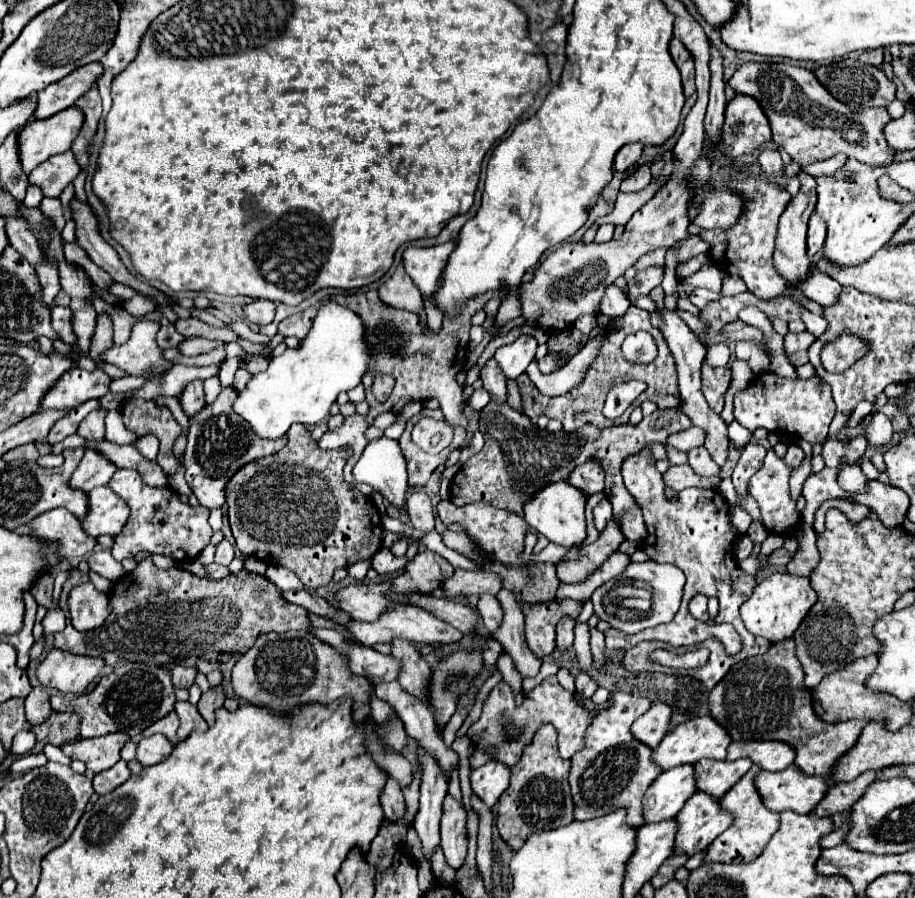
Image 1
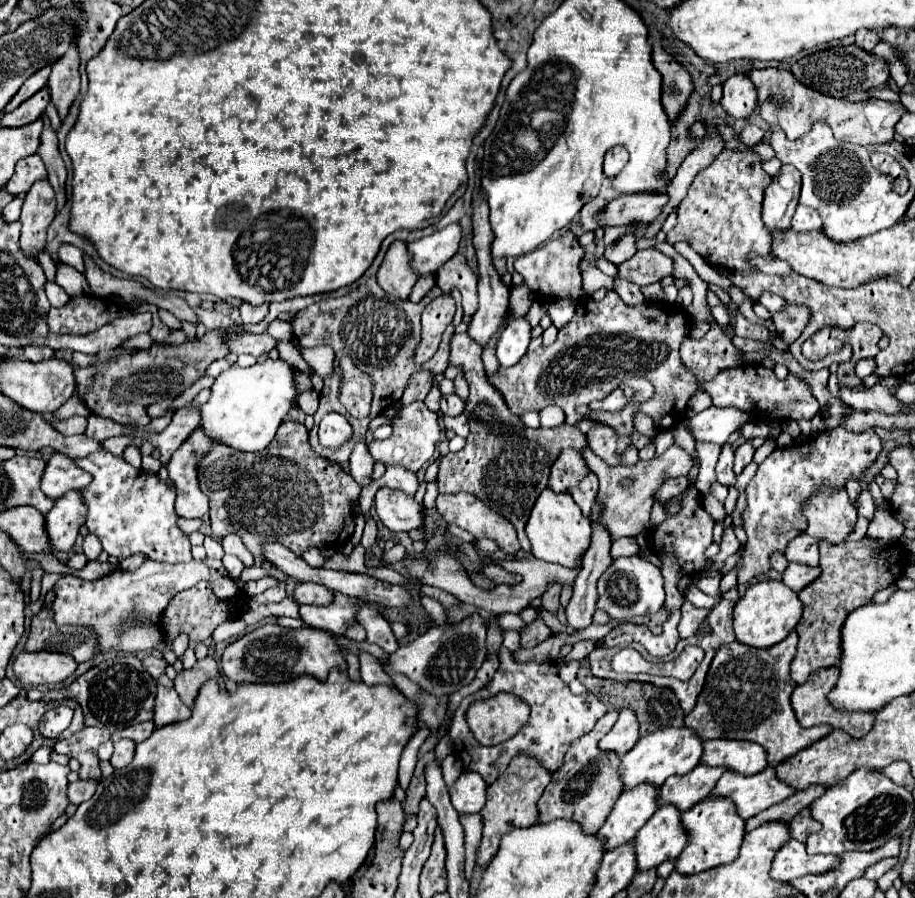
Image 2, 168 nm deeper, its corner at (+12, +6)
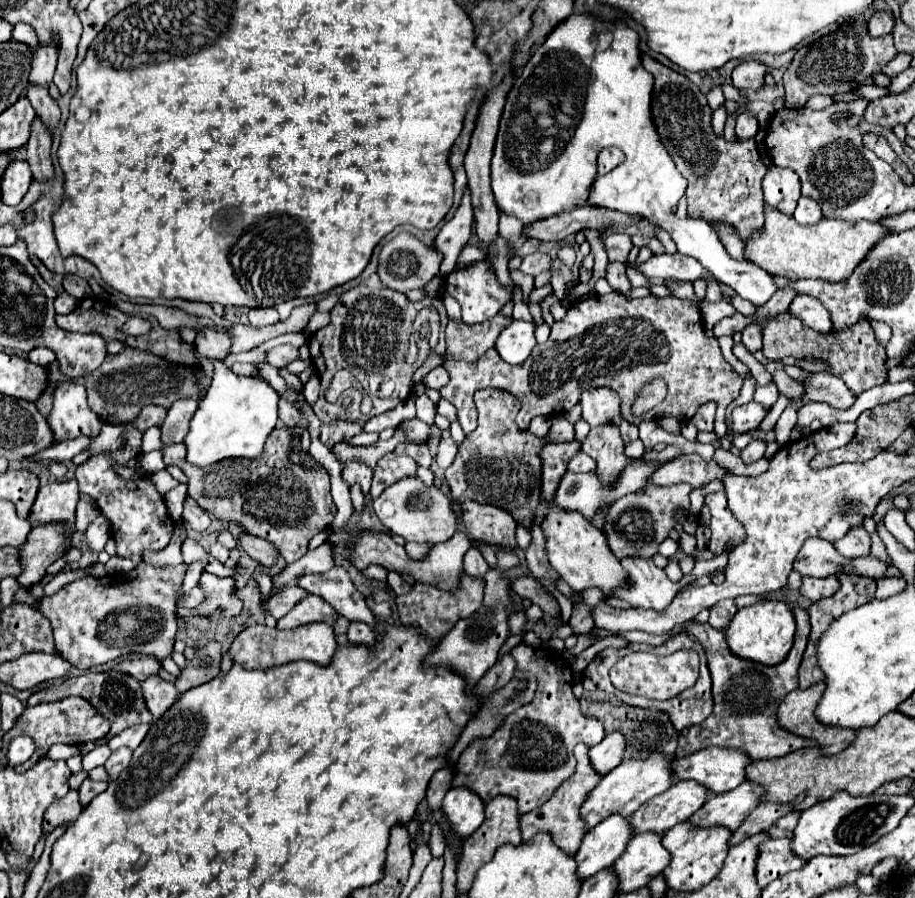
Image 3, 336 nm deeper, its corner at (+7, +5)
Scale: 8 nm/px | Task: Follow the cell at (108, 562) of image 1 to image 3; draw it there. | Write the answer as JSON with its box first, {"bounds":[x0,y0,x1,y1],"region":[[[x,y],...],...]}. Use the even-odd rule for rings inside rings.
{"bounds":[86,515,110,553],"region":[[[98,515],[86,531],[86,545],[92,551],[100,553],[100,551],[104,551],[104,545],[108,539],[110,539],[110,523]]]}

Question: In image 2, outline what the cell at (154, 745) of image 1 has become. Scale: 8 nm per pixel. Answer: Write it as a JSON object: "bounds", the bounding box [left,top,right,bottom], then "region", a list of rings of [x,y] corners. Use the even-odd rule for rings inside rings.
{"bounds":[109,740,135,770],"region":[[[119,740],[119,742],[115,742],[115,752],[109,762],[115,770],[121,770],[133,760],[133,754],[135,754],[135,742],[133,740]]]}

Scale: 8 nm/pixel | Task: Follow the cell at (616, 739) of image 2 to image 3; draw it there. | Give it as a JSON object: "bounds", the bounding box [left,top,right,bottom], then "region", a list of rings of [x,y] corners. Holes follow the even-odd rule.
{"bounds":[588,731,626,775],"region":[[[612,731],[604,737],[604,741],[600,741],[598,745],[594,745],[588,751],[588,757],[590,757],[590,763],[594,765],[594,769],[604,775],[622,763],[624,751],[626,751],[624,735],[620,731]]]}

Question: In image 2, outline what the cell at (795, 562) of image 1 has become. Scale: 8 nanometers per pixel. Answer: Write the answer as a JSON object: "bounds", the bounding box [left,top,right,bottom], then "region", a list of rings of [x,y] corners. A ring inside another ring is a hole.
{"bounds":[783,562,821,592],"region":[[[791,562],[787,566],[787,570],[783,572],[783,582],[793,592],[801,592],[801,588],[805,588],[813,580],[817,580],[817,576],[821,576],[821,568],[811,568],[811,566],[801,566],[801,564]]]}

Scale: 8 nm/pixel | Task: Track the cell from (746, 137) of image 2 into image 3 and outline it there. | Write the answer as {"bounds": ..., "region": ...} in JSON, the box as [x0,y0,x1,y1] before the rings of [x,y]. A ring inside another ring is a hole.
{"bounds":[736,113,758,141],"region":[[[746,113],[738,115],[738,119],[736,119],[736,137],[740,141],[744,141],[744,139],[754,137],[756,133],[758,133],[758,121],[756,121],[756,117],[746,115]]]}

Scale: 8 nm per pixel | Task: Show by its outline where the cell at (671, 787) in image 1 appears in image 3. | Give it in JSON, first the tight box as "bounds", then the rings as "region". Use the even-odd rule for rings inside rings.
{"bounds":[576,813,634,881],"region":[[[618,813],[606,817],[598,827],[588,831],[576,853],[578,877],[582,877],[584,881],[600,869],[614,865],[614,861],[624,853],[632,837],[634,827],[630,825],[628,817]]]}

